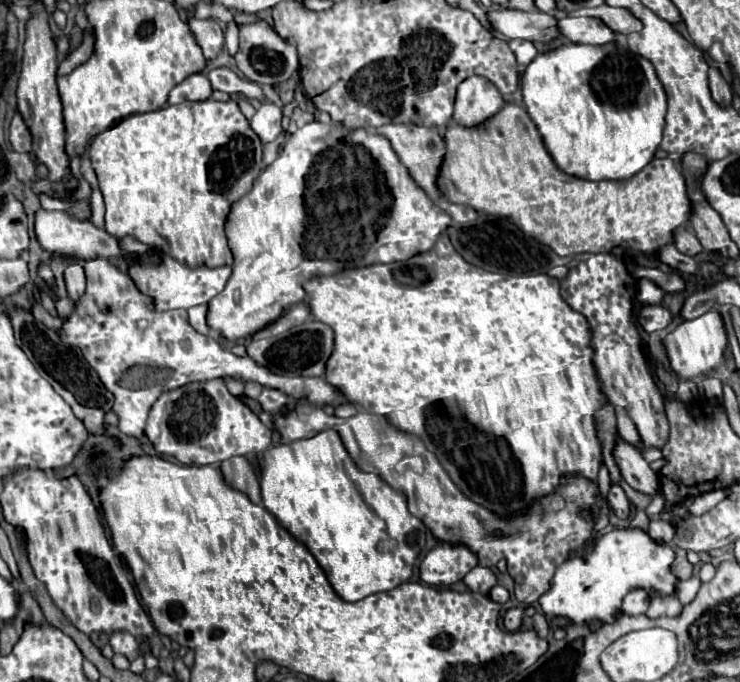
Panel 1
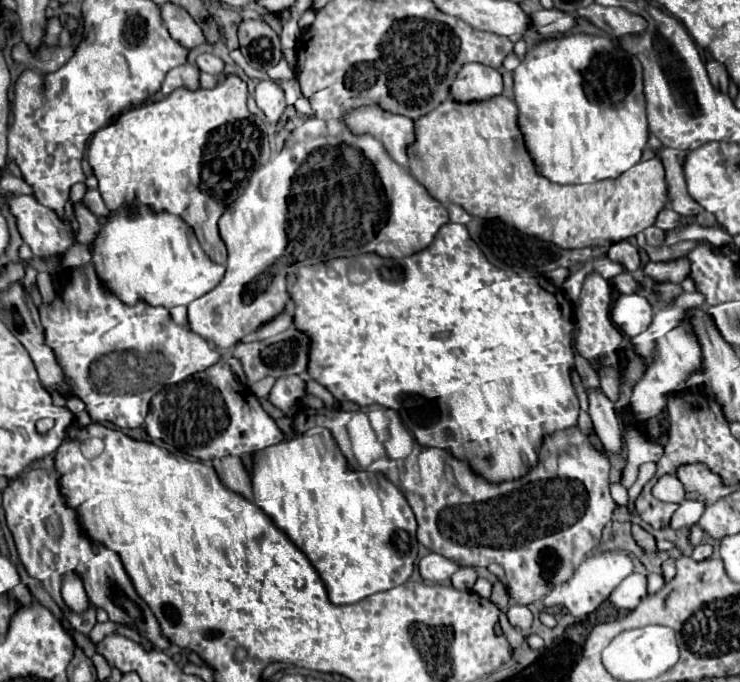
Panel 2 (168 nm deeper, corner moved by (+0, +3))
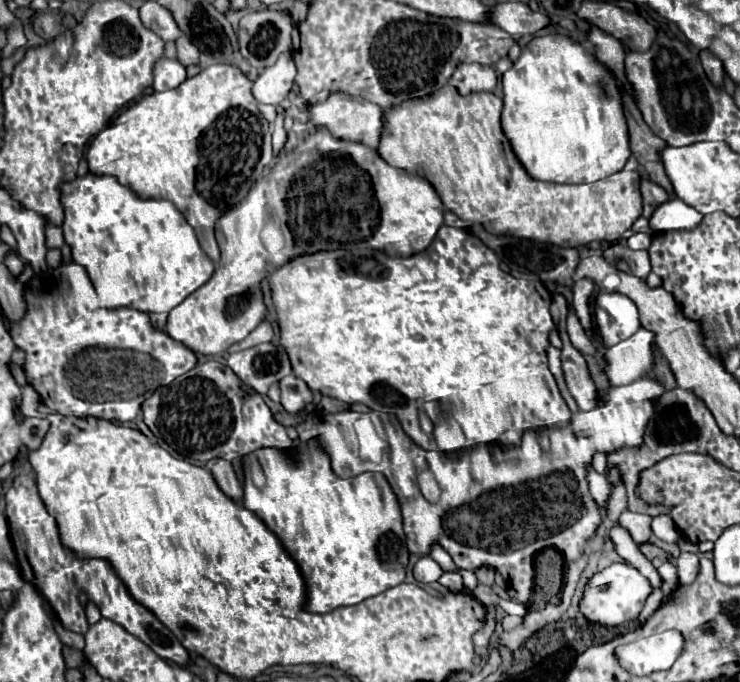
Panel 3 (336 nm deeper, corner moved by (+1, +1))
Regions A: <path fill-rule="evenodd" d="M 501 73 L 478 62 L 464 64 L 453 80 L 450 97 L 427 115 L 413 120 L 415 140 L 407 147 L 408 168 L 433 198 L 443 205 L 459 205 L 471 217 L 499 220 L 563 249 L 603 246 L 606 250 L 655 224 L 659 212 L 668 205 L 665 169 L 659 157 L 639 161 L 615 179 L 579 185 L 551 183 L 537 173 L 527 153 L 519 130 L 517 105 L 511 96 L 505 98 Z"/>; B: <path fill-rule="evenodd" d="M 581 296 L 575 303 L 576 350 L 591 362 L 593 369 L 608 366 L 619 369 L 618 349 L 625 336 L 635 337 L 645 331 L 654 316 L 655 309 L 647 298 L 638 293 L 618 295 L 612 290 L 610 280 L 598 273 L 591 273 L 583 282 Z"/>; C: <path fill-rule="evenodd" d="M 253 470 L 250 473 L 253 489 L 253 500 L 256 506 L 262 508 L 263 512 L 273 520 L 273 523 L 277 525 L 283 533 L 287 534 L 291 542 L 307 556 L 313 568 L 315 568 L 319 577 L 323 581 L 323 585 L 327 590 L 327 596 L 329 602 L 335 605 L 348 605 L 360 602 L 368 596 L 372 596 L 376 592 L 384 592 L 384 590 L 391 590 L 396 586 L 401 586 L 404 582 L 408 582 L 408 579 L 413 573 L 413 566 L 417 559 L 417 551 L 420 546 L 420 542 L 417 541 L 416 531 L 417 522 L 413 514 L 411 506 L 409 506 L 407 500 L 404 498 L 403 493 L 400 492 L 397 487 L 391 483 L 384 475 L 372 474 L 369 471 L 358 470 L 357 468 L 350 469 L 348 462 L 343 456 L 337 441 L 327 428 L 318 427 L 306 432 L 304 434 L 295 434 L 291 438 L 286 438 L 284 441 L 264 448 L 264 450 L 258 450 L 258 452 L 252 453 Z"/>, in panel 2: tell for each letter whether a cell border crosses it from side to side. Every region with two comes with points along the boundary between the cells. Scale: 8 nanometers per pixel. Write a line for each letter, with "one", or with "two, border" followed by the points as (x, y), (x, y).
A: two, border (504, 94), (493, 95), (480, 101), (465, 102), (450, 97)
B: two, border (615, 294), (611, 301), (609, 316), (612, 323), (623, 335)
C: one

